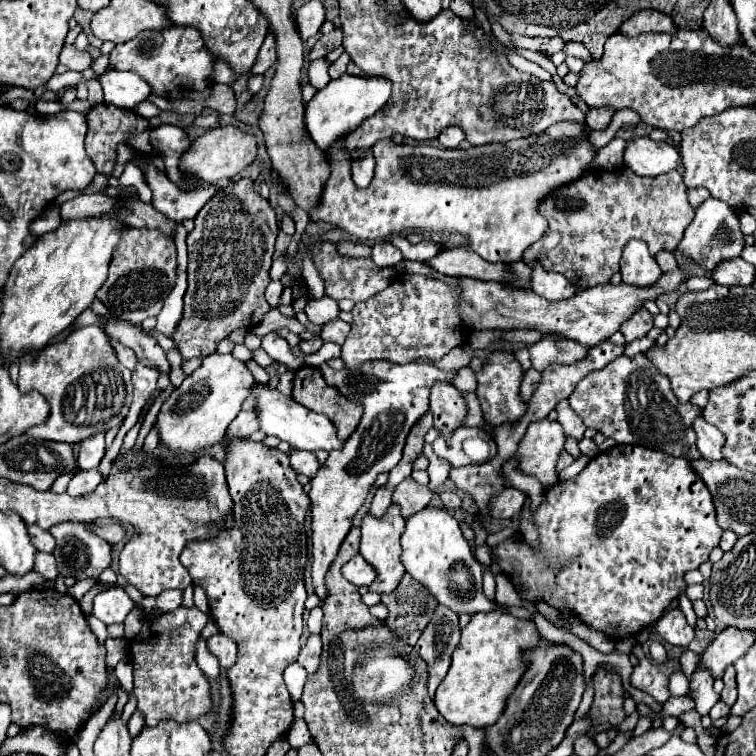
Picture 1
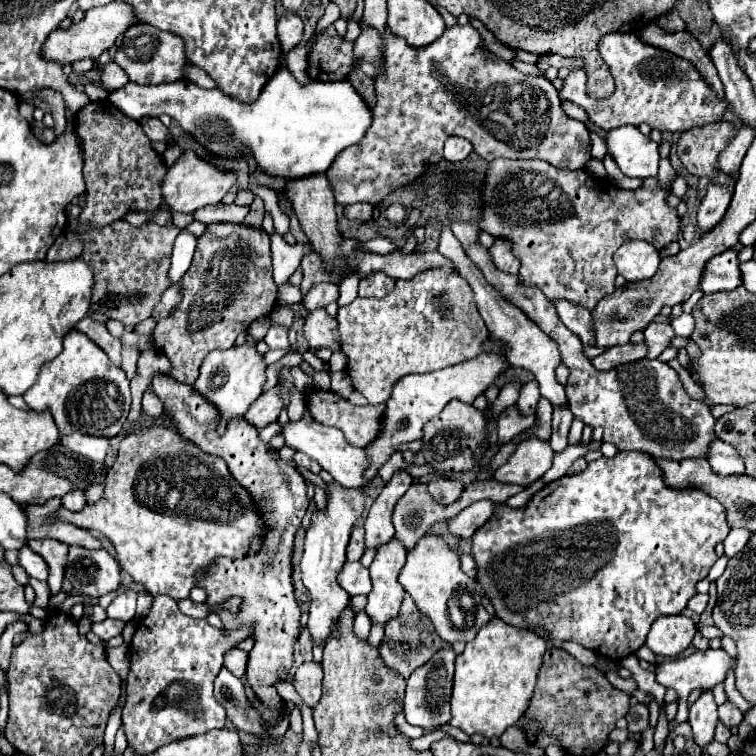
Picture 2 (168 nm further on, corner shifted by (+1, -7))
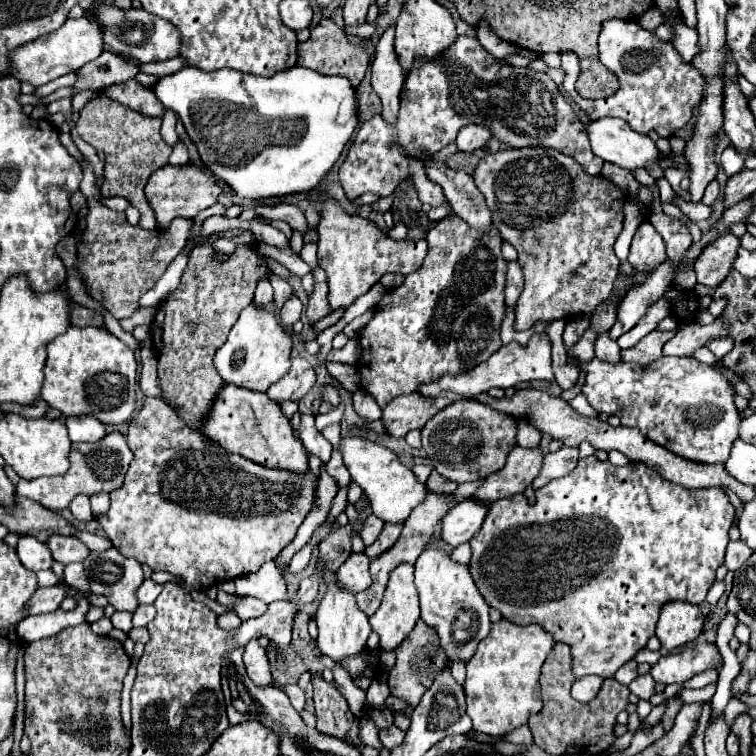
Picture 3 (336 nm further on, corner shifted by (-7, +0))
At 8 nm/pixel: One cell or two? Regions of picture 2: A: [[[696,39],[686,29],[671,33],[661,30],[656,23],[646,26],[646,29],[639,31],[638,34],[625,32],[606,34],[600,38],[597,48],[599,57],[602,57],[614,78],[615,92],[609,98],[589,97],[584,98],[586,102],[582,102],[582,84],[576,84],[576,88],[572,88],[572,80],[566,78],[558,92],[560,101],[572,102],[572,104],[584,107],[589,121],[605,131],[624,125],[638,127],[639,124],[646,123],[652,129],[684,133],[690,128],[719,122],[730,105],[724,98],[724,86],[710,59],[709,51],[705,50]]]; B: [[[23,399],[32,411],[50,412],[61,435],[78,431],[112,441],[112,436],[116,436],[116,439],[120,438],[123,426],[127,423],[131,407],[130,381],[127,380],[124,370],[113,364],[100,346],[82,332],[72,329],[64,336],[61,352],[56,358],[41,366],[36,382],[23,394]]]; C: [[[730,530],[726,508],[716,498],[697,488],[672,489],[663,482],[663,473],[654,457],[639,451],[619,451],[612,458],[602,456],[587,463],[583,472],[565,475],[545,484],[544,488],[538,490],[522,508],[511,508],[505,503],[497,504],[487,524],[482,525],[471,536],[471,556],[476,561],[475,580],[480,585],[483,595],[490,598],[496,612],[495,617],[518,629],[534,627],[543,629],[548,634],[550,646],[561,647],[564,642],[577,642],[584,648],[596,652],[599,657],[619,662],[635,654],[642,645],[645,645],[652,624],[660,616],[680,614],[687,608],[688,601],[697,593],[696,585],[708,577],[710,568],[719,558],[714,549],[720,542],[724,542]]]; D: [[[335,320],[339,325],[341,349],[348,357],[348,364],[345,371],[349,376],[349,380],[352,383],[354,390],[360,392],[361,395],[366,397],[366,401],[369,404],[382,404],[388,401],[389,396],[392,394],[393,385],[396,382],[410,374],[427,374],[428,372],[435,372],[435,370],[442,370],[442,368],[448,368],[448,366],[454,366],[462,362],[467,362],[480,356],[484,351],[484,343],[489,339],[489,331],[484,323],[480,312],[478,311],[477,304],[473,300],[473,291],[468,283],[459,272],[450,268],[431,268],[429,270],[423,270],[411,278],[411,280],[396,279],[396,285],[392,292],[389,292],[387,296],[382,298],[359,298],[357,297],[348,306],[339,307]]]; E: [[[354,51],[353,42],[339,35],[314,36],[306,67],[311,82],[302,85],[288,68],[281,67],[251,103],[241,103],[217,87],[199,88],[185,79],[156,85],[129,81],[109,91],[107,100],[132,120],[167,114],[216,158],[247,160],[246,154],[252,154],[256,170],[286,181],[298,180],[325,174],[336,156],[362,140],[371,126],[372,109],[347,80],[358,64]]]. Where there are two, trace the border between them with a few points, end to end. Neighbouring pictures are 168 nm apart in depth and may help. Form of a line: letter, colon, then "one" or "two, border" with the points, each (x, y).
A: two, border (638, 34), (646, 43), (666, 49), (686, 59), (723, 98)
B: one
C: one
D: one
E: two, border (346, 79), (328, 80), (311, 81)

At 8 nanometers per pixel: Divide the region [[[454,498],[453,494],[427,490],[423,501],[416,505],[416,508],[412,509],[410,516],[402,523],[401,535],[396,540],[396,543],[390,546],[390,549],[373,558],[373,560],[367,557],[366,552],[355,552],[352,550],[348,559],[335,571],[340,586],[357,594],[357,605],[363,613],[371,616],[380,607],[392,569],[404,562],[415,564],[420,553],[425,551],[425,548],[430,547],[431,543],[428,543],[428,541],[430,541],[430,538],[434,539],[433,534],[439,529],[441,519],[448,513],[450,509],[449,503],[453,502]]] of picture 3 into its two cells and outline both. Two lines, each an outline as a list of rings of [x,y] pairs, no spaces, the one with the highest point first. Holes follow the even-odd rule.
[[[427,490],[423,501],[416,505],[416,508],[412,509],[410,516],[402,523],[403,529],[400,537],[396,540],[396,543],[392,544],[390,549],[371,560],[369,571],[373,583],[368,587],[368,589],[365,589],[365,591],[357,593],[357,605],[363,613],[371,616],[377,611],[378,607],[380,607],[383,593],[387,587],[389,574],[392,569],[404,562],[415,564],[420,553],[425,551],[425,548],[430,547],[431,543],[428,543],[428,541],[430,541],[430,538],[434,539],[433,534],[439,529],[441,519],[445,517],[446,513],[448,513],[448,510],[450,509],[449,503],[453,502],[454,498],[453,494],[444,494]]]
[[[352,550],[348,559],[336,570],[337,580],[340,586],[357,594],[368,589],[373,583],[370,573],[371,560],[366,552],[355,552]]]

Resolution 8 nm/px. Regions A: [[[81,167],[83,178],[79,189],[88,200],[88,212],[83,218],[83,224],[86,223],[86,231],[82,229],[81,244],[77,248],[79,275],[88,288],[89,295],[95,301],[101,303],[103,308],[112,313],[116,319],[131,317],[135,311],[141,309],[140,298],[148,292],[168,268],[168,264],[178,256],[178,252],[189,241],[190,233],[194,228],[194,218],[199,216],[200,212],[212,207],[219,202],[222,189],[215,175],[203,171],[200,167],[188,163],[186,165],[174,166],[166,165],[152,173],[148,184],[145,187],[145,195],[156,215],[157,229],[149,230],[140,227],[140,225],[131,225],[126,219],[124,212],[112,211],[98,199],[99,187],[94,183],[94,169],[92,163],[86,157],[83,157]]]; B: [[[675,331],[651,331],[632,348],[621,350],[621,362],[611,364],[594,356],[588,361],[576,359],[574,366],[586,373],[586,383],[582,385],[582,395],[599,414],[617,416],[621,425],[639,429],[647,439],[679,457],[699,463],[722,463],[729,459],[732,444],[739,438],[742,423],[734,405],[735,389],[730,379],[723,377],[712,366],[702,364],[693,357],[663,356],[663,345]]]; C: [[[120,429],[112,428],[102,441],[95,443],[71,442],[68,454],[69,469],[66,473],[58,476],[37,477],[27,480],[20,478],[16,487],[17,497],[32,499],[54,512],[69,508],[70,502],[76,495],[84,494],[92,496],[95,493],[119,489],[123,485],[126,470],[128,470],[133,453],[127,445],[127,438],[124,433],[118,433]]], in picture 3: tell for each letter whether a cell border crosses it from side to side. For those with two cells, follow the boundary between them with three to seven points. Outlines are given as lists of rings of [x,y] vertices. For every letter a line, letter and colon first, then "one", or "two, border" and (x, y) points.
A: two, border (193, 219), (176, 216), (166, 227), (158, 228)
B: two, border (663, 356), (652, 360), (648, 364), (639, 364), (633, 361), (621, 362)
C: one

